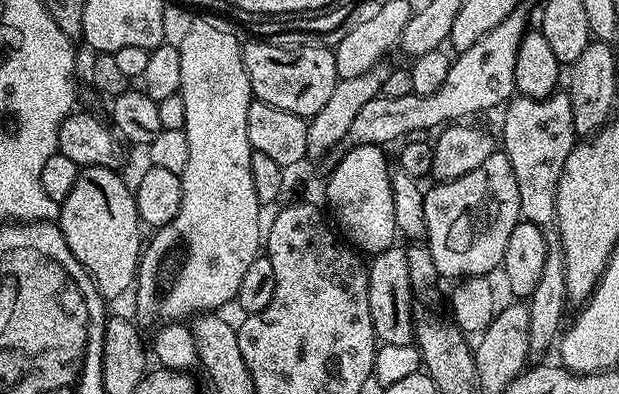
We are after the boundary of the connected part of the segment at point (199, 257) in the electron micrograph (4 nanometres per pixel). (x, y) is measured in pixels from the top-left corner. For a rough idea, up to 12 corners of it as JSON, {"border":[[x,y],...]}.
{"border":[[178,40],[190,159],[151,233],[141,325],[231,305],[262,252],[242,40]]}

